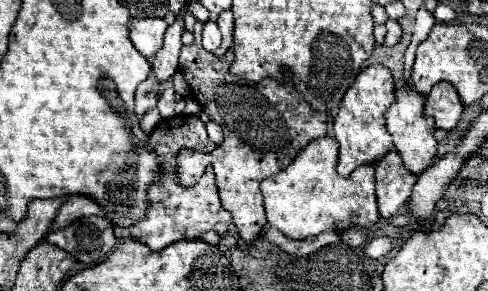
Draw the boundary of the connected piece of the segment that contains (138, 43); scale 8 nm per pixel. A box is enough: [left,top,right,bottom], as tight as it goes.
[129,18,165,60]

